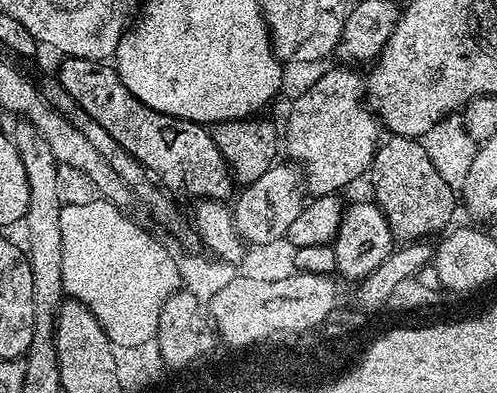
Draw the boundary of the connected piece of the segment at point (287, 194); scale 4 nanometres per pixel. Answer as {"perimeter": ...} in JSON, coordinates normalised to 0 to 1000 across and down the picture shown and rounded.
{"perimeter":[[[553,415],[521,455],[487,478],[467,539],[475,588],[495,621],[515,626],[575,606],[584,573],[606,545],[614,517],[606,501],[610,461],[604,438],[581,420]]]}

